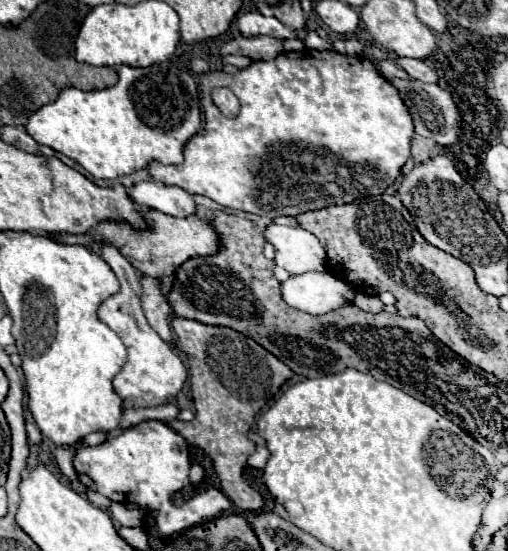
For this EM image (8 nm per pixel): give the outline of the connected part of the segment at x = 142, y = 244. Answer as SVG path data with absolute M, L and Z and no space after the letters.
M151 210L145 214L149 222L149 230L137 232L129 224L119 224L119 222L99 222L85 234L53 234L53 238L61 244L81 244L81 246L91 246L99 242L107 242L115 246L129 262L133 268L137 268L143 276L155 278L161 282L161 292L167 296L171 290L173 274L175 270L193 256L209 256L219 250L219 236L211 228L211 224L203 218L197 216L187 216L187 218L173 218L163 212Z

